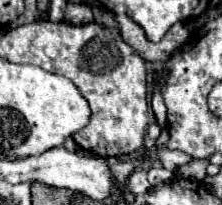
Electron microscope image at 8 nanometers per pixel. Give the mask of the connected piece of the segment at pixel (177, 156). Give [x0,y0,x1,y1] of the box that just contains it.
[159,147,193,171]

